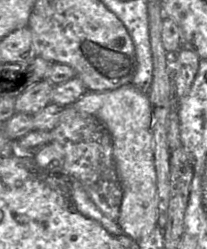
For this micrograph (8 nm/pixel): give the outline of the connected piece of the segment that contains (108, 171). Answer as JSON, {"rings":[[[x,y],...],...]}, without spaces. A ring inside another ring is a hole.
{"rings":[[[69,105],[63,108],[59,122],[51,130],[51,134],[53,136],[52,142],[58,142],[64,149],[63,173],[71,179],[78,180],[99,210],[110,219],[117,221],[120,214],[123,192],[112,156],[112,139],[106,127],[96,117],[78,112],[73,105]]]}

